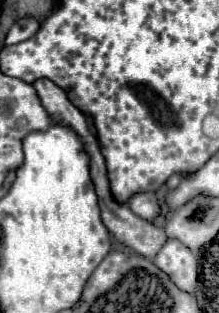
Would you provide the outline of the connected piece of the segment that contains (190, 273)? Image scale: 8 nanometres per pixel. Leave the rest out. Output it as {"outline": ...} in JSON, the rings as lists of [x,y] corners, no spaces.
{"outline":[[[168,240],[160,250],[160,254],[156,254],[154,264],[160,270],[164,270],[180,290],[196,296],[196,274],[198,274],[196,254],[188,250],[182,242]]]}

